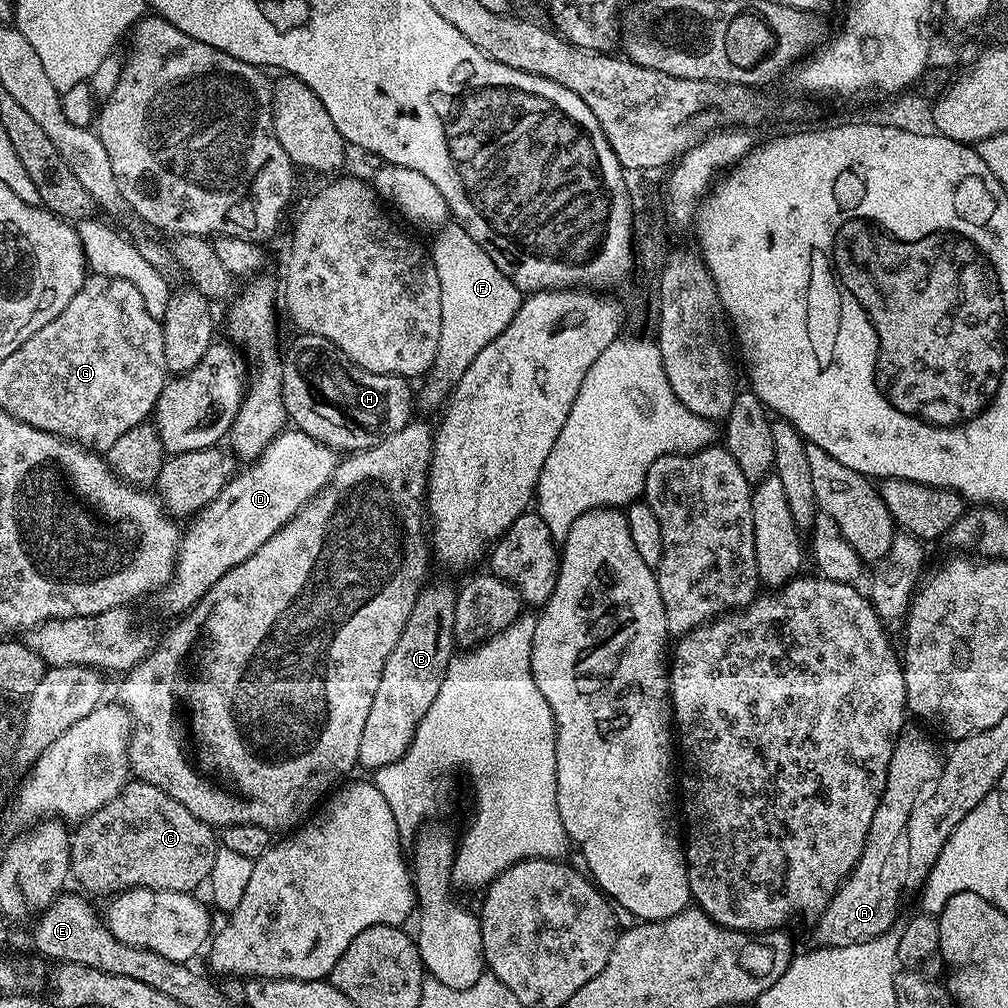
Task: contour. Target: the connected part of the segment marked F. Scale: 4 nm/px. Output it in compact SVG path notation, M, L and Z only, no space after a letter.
M449 222L435 236L432 248L430 244L430 255L432 265L438 270L442 290L442 330L431 373L423 381L425 384L418 388L418 404L424 408L443 405L447 401L462 374L466 374L466 366L478 358L478 350L494 342L494 338L510 326L522 299L520 289L506 278L506 274L502 274L502 270L498 270L498 266L494 266L494 262L490 262L486 250L466 234L461 224Z

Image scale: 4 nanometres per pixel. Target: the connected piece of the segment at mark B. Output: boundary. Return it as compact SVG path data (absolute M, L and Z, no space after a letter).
M431 584L420 589L414 602L414 610L410 610L410 618L406 618L406 626L402 626L402 634L384 663L378 691L374 694L370 714L366 717L366 726L362 730L362 742L358 746L358 764L361 769L364 767L387 770L403 761L422 718L426 718L426 710L430 710L434 697L442 687L442 678L446 678L448 663L454 655L452 627L457 589L448 584Z

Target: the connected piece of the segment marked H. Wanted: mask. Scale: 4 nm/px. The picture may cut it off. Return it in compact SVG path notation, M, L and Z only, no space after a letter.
M321 336L297 337L282 352L282 398L288 420L299 431L337 453L351 454L378 446L413 419L414 388L405 377L362 370Z

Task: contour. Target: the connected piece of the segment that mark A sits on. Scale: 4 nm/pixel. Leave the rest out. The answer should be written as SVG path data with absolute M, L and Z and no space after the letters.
M905 723L890 758L886 789L879 798L878 809L867 832L866 846L854 871L832 896L827 909L815 923L817 945L837 948L876 940L893 929L900 896L909 885L910 842L906 826L918 800L934 794L944 769L943 755L921 725Z

